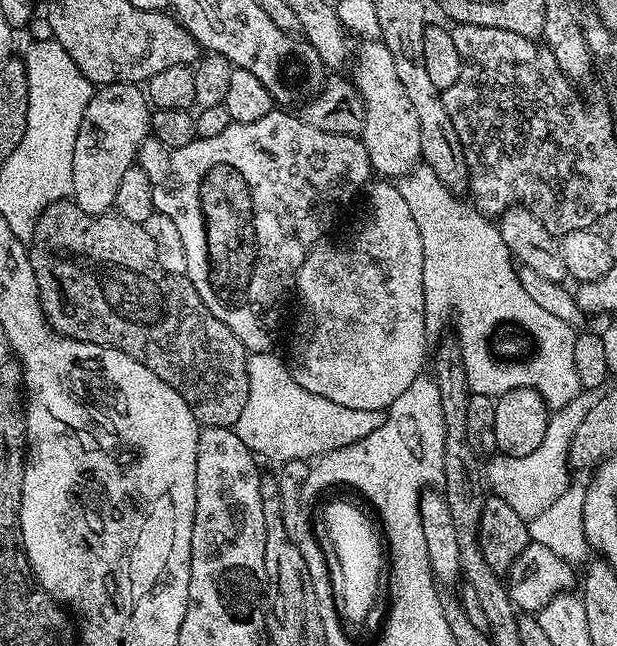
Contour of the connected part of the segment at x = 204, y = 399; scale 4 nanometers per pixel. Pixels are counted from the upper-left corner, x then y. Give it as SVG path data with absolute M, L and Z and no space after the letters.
M65 198L56 204L51 204L38 218L34 226L34 234L28 248L28 257L34 270L34 278L38 282L38 298L44 311L44 317L48 320L49 328L60 333L61 336L68 336L71 340L81 340L87 344L103 344L105 348L116 348L120 352L130 354L142 366L154 370L162 382L166 382L190 406L197 424L205 428L232 428L238 418L242 418L242 410L246 410L246 398L250 394L250 378L248 377L248 349L238 342L234 330L226 326L226 322L218 322L214 314L210 314L208 307L202 302L198 290L189 282L187 275L175 276L166 270L158 262L158 250L154 250L154 241L150 239L150 234L146 234L143 224L130 222L130 218L119 214L105 214L102 216L91 216L83 212L71 199Z

